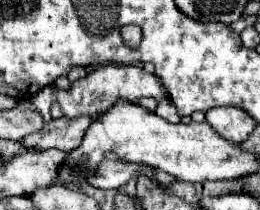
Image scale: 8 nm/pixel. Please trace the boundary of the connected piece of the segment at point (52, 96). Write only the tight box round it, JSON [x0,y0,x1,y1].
[30,64,166,122]

